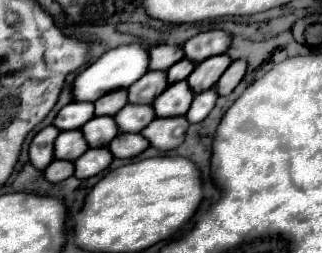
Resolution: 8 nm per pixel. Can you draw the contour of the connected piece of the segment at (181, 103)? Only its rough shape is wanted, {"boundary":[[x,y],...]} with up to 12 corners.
{"boundary":[[185,81],[169,85],[155,101],[157,117],[185,115],[193,91]]}

